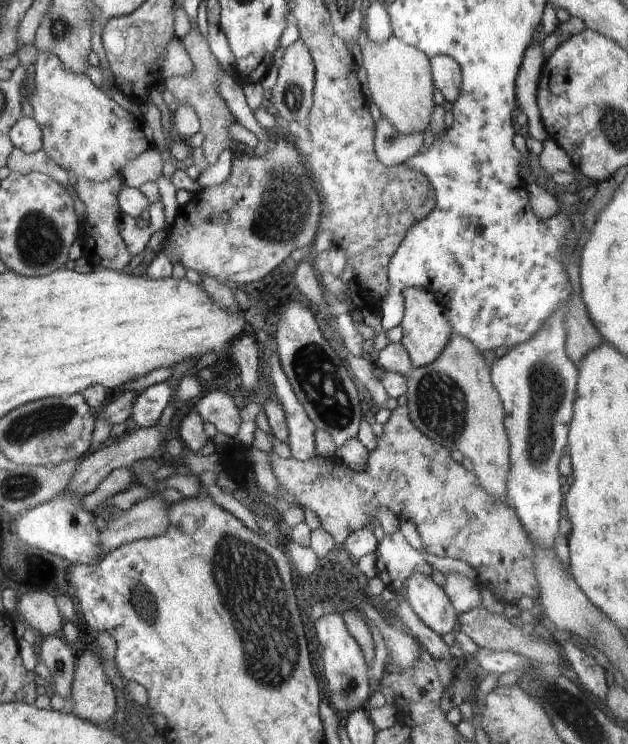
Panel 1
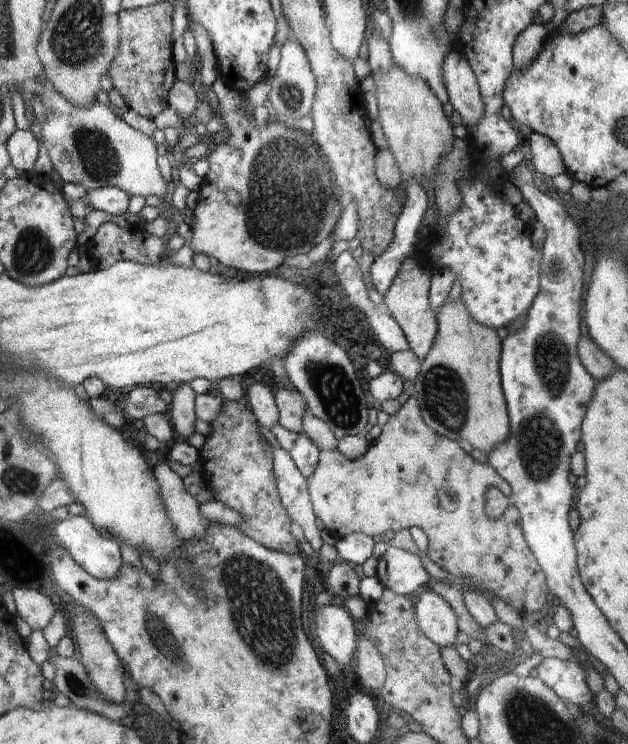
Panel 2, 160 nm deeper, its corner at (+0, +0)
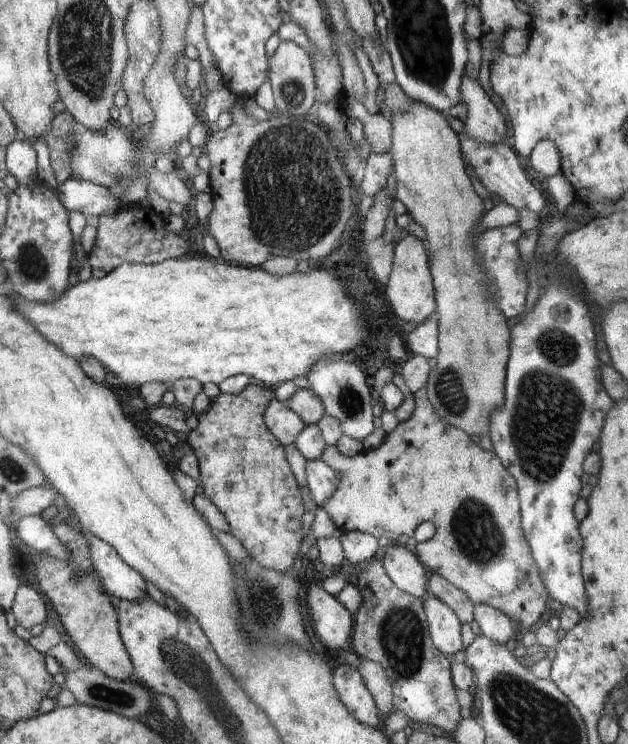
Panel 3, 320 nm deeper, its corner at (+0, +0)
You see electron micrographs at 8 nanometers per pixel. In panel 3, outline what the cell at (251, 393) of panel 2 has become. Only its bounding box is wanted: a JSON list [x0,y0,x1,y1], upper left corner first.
[263,398,306,446]

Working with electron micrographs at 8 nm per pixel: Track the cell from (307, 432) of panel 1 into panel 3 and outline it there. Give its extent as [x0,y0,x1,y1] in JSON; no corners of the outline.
[304,458,338,507]

